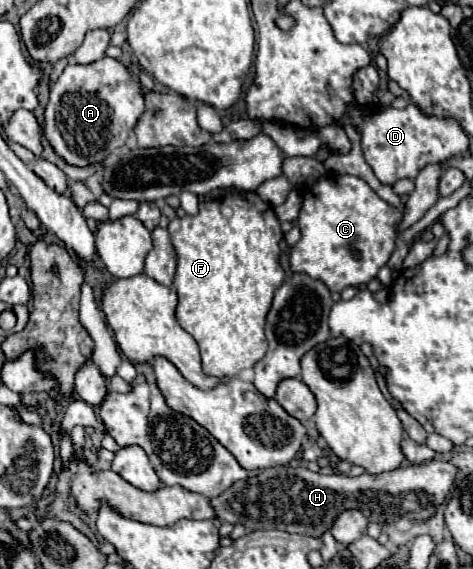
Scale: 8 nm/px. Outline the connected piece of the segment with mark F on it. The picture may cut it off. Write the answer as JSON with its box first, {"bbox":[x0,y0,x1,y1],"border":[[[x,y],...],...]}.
{"bbox":[168,193,284,377],"border":[[[236,193],[230,195],[230,201],[226,197],[214,199],[210,203],[200,203],[200,211],[196,215],[188,215],[184,219],[174,219],[168,223],[168,233],[172,237],[172,245],[176,249],[176,259],[178,259],[178,269],[176,269],[176,277],[174,277],[174,291],[178,293],[178,309],[176,309],[176,317],[180,327],[190,333],[194,337],[194,341],[198,343],[200,355],[202,355],[202,371],[206,375],[212,377],[234,377],[238,375],[242,369],[254,367],[264,355],[266,355],[266,337],[264,337],[264,325],[266,325],[266,313],[270,309],[270,301],[274,297],[274,289],[278,289],[278,285],[282,285],[284,281],[284,269],[280,265],[280,241],[282,241],[282,229],[280,229],[280,221],[274,215],[274,209],[264,203],[256,193]]]}

